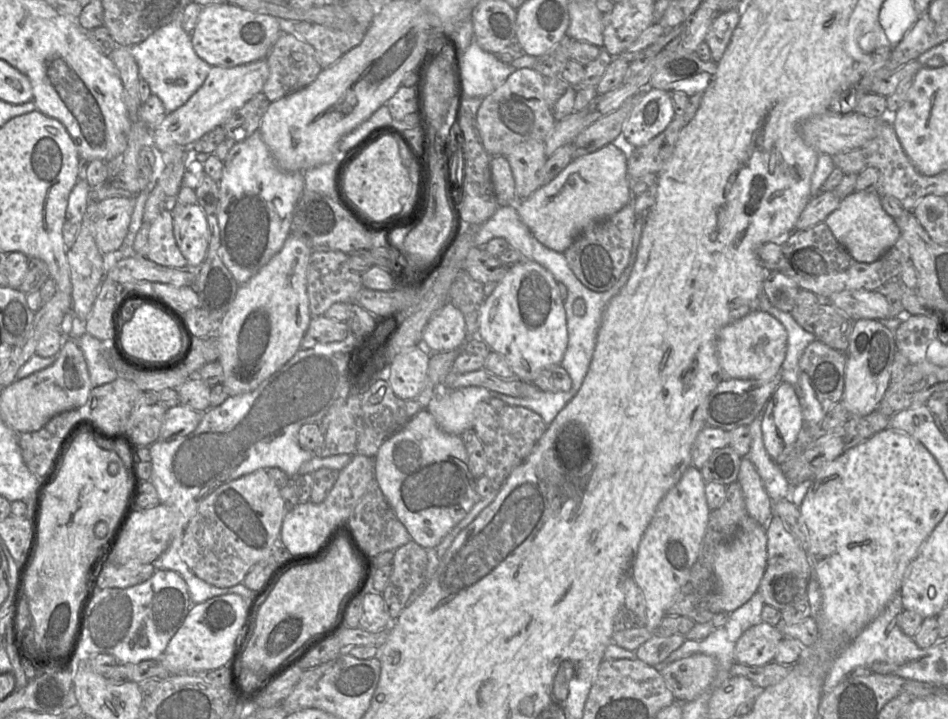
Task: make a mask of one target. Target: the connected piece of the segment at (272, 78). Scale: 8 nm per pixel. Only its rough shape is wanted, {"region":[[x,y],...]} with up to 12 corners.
{"region":[[282,33],[266,57],[274,102],[315,81],[315,49]]}

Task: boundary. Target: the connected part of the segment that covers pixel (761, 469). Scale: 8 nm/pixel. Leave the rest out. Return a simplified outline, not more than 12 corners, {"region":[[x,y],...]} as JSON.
{"region":[[763,414],[749,425],[748,458],[772,501],[792,501],[792,490],[780,466],[767,453]]}

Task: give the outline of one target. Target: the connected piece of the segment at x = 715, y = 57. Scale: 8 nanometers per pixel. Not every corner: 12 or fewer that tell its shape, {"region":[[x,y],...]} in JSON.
{"region":[[738,8],[720,13],[705,41],[712,60],[723,57],[739,23]]}

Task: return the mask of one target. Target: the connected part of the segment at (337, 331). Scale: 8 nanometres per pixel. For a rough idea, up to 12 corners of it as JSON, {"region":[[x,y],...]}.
{"region":[[312,317],[301,341],[301,349],[343,341],[347,323]]}

